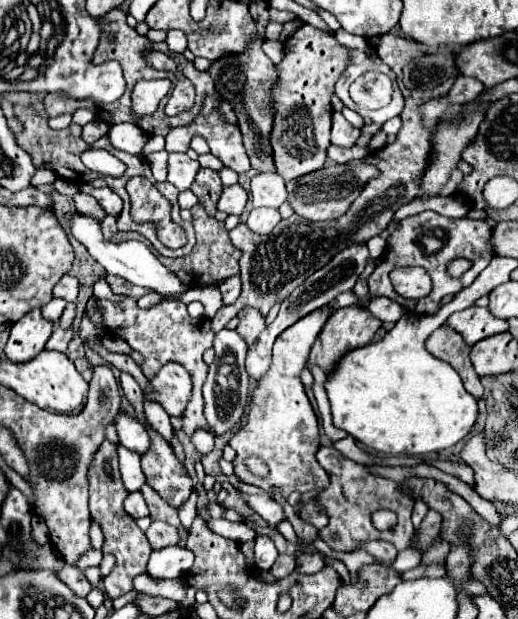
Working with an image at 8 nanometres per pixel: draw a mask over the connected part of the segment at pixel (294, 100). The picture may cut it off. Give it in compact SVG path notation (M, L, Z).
M311 24L299 26L299 30L289 36L283 44L285 56L283 60L275 66L277 68L277 82L271 88L271 104L273 104L273 128L271 128L271 148L273 148L273 164L275 170L285 178L285 180L295 180L299 176L305 176L307 172L313 172L317 168L323 168L325 158L327 158L327 148L329 148L329 130L331 130L331 116L333 116L333 106L331 106L331 96L333 96L333 86L345 72L345 68L351 62L351 52L347 46L341 46L329 32L319 30Z

